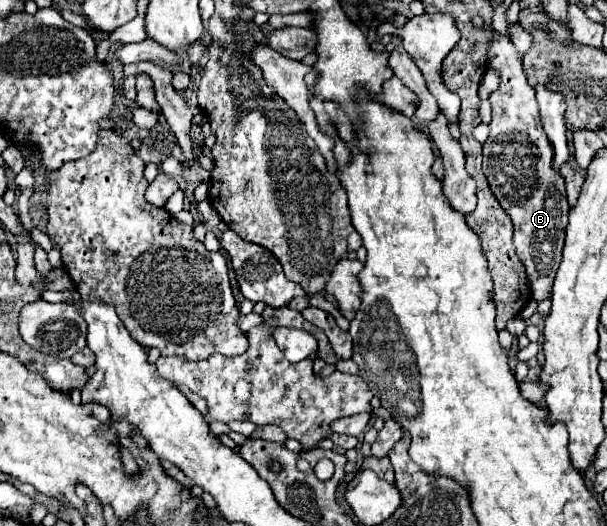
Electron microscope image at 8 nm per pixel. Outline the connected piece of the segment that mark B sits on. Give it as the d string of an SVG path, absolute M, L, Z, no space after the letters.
M500 33L494 35L488 65L500 71L502 83L488 99L492 103L492 123L490 137L484 143L482 169L494 197L514 223L516 255L526 267L534 299L540 301L550 297L554 273L562 259L562 237L566 235L566 213L570 209L564 179L552 165L554 149L550 149L550 141L546 141L538 117L534 87L526 81L522 59L508 37Z

